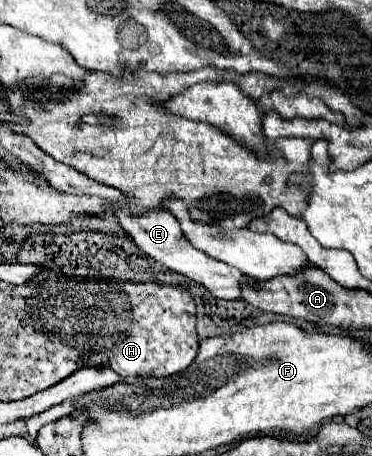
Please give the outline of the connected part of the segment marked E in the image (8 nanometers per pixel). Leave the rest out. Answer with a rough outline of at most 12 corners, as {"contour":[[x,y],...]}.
{"contour":[[166,209],[114,211],[142,253],[204,285],[216,299],[242,299],[256,283],[210,259]]}

